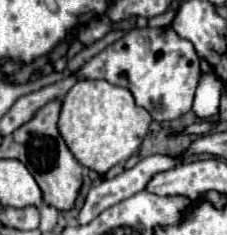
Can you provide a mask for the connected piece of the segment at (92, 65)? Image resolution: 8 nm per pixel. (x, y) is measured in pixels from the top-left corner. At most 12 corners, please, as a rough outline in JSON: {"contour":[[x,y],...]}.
{"contour":[[172,27],[132,29],[80,79],[126,87],[154,121],[190,111],[200,57]]}

